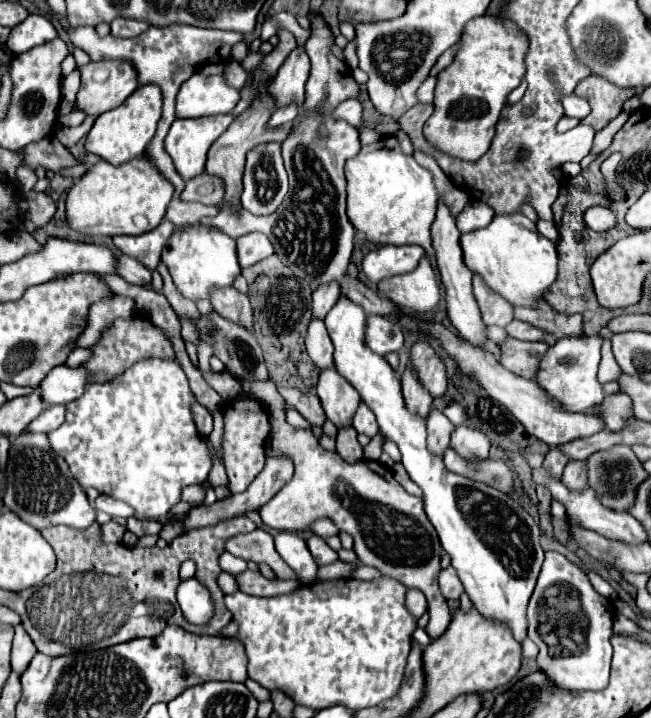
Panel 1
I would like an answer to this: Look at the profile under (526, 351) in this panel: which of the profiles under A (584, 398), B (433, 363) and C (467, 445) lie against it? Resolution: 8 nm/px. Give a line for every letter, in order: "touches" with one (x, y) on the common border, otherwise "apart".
A: touches (539, 363)
B: apart
C: apart

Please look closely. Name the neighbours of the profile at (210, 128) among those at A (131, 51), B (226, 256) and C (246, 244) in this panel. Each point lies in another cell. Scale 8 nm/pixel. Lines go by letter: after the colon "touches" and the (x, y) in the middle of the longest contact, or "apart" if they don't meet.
A: touches (168, 153)
B: apart
C: apart

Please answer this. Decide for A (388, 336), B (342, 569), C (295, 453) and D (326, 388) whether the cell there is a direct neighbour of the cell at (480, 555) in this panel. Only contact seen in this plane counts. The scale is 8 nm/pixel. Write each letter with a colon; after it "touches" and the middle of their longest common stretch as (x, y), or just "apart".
A: touches (365, 341)
B: apart
C: touches (432, 524)
D: touches (348, 382)

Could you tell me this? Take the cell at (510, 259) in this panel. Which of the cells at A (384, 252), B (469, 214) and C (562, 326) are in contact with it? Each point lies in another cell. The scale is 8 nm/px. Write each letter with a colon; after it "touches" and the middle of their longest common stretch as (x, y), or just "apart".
A: apart
B: touches (479, 227)
C: touches (529, 307)

